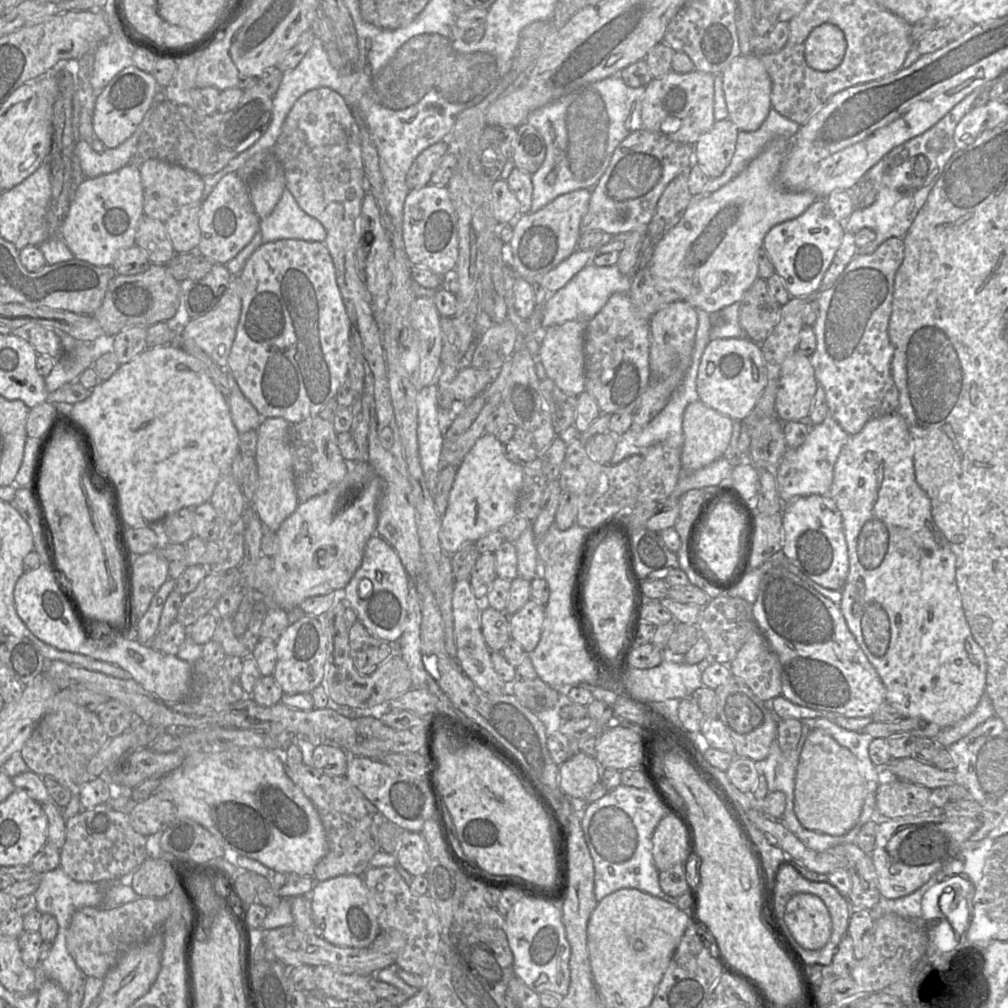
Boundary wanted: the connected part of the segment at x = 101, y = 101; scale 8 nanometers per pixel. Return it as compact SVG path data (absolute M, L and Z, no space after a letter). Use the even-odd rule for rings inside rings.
M134 64L126 67L113 77L96 98L92 117L94 137L108 149L119 146L135 132L157 100L167 99L154 76Z

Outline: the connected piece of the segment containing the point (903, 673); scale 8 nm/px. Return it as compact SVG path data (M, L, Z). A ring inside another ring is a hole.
M897 412L869 420L860 432L849 437L835 463L833 482L828 495L835 501L841 512L848 546L849 571L841 590L842 601L839 607L849 630L886 688L886 702L900 710L904 718L920 717L941 728L958 723L974 711L986 691L986 657L983 649L974 640L965 618L956 583L955 556L948 541L933 521L929 497L915 480L912 439L906 422Z

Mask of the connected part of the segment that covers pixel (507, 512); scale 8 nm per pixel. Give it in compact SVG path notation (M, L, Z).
M484 433L457 468L441 521L439 540L442 550L453 555L464 545L475 543L508 523L517 513L522 483L523 467L506 457L504 444L496 436Z

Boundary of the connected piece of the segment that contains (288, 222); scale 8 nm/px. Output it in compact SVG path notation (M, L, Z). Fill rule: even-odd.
M285 188L272 212L259 221L259 230L255 233L251 241L233 259L226 263L226 268L232 276L239 275L248 258L263 243L285 239L324 242L325 238L326 230L323 225L318 220L305 213L298 206L290 191Z

